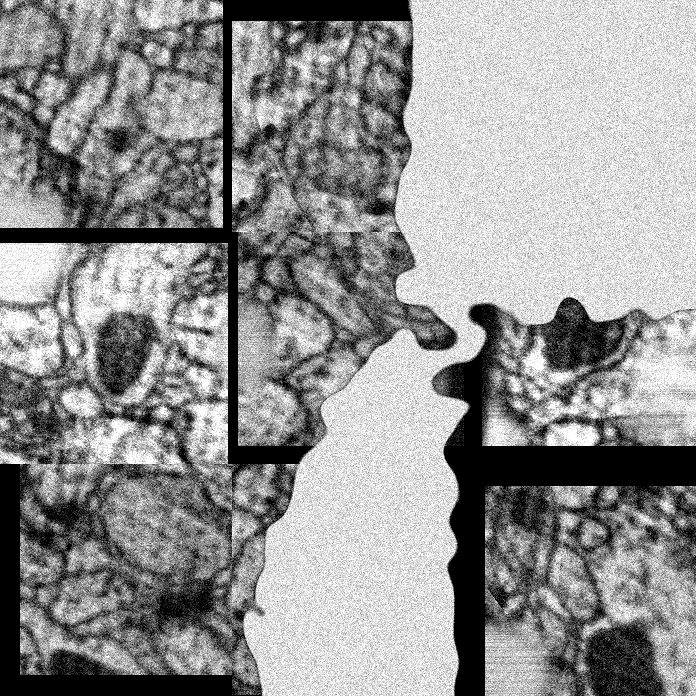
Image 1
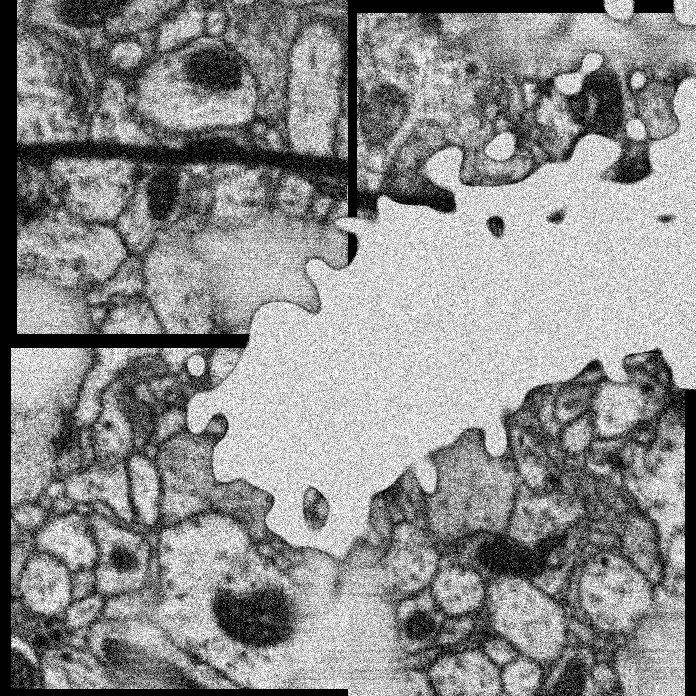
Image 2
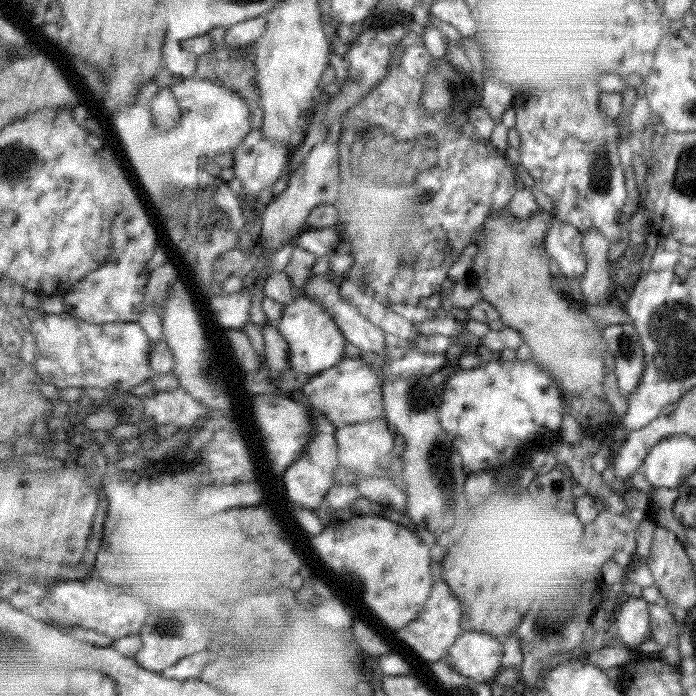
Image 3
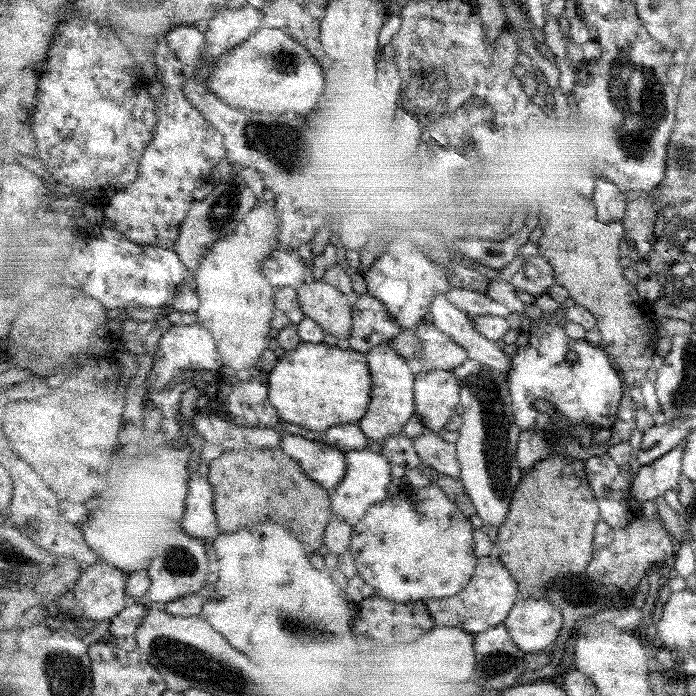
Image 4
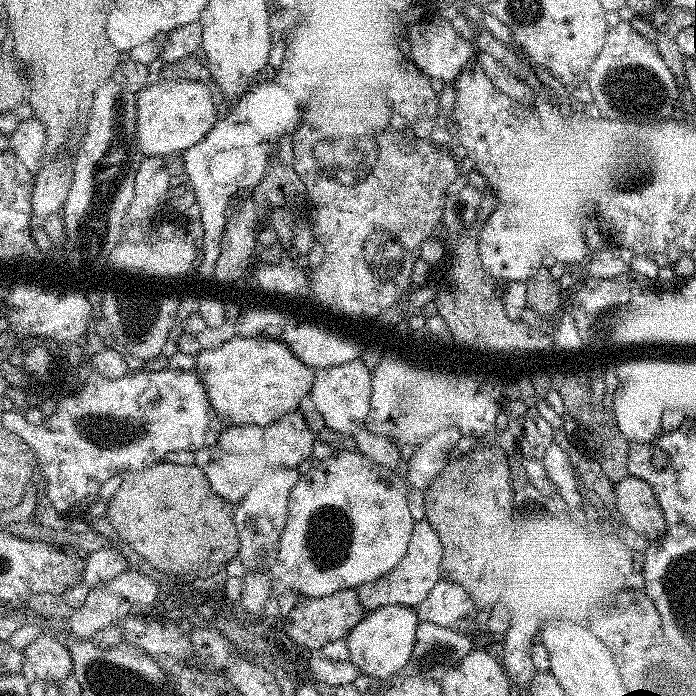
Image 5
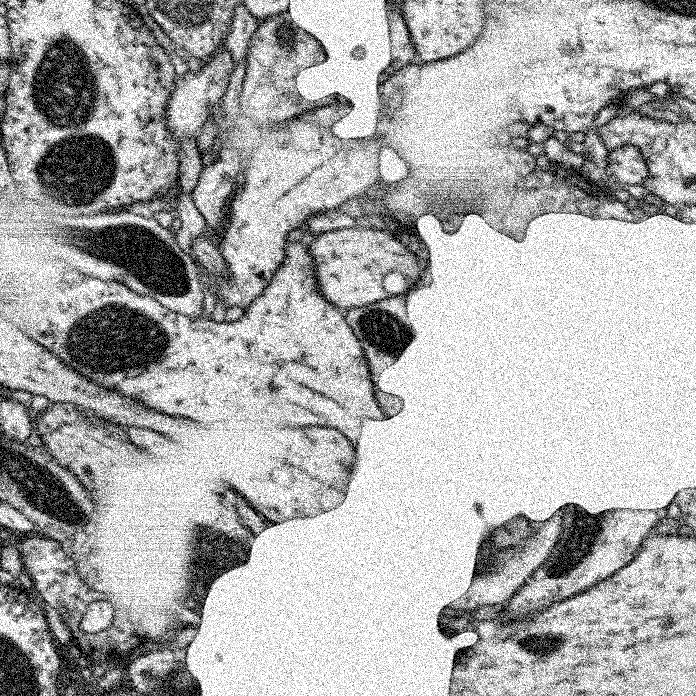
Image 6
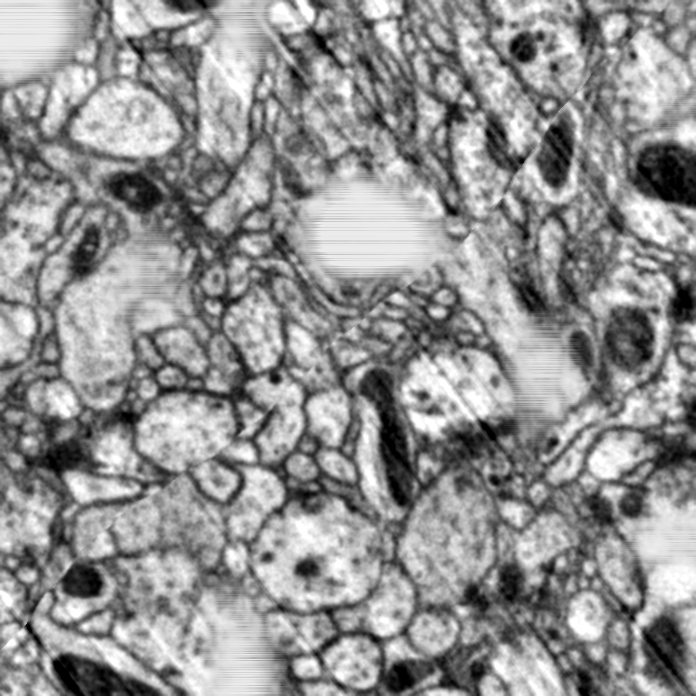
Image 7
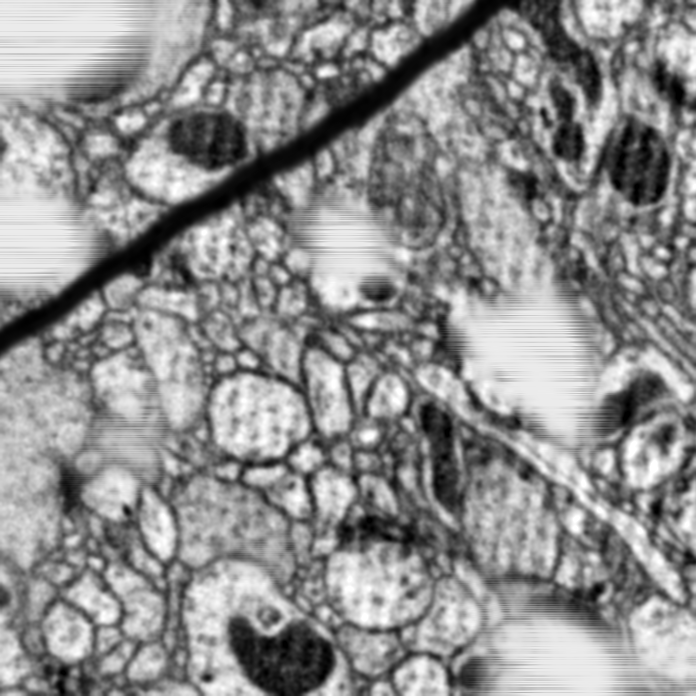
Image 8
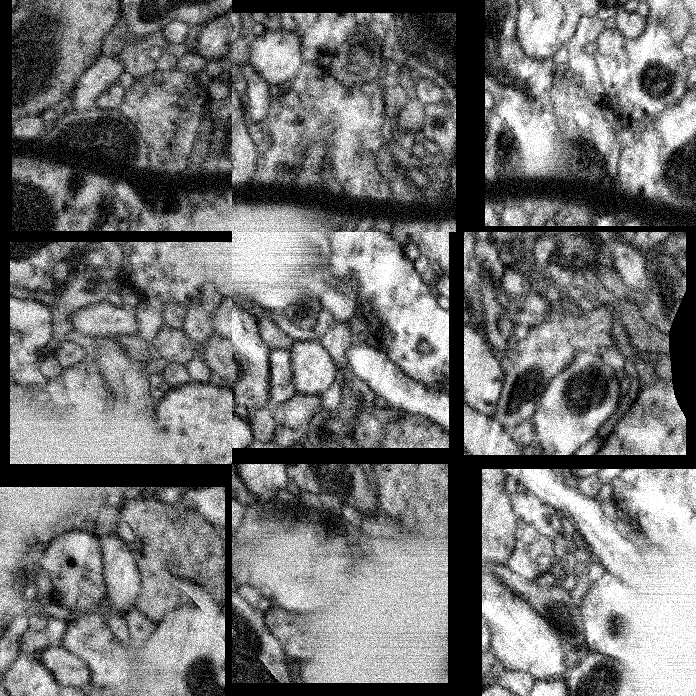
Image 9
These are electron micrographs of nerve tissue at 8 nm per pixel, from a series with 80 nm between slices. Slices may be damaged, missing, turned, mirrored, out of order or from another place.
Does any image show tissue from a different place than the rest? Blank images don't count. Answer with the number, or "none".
6

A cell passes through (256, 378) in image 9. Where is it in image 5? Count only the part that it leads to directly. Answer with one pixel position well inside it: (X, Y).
(288, 442)

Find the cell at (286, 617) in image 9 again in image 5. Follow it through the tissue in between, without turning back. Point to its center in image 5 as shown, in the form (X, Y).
(315, 623)

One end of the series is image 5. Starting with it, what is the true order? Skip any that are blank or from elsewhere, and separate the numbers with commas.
5, 1, 3, 7, 4, 2, 8, 9

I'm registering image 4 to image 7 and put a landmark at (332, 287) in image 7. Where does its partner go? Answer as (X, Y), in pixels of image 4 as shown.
(476, 248)

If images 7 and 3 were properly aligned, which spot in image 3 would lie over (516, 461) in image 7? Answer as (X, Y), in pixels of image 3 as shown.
(568, 469)

